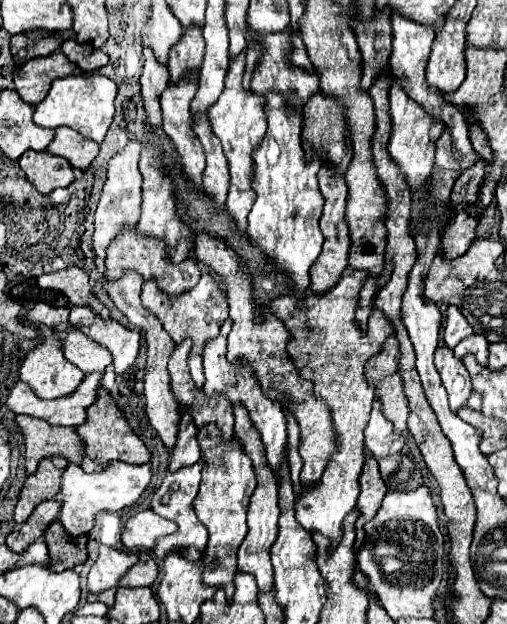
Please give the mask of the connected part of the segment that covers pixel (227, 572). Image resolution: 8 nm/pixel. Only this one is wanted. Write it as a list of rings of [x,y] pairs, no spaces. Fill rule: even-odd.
[[[204,425],[204,429],[198,431],[198,443],[202,447],[202,455],[206,457],[206,463],[202,469],[202,483],[200,493],[194,501],[194,509],[210,533],[204,559],[206,563],[218,559],[216,569],[206,567],[204,583],[224,587],[226,597],[230,599],[234,595],[234,575],[238,571],[236,549],[246,537],[246,509],[256,489],[256,473],[252,469],[250,457],[244,453],[244,449],[240,449],[238,441],[220,441],[220,431],[216,425]]]

